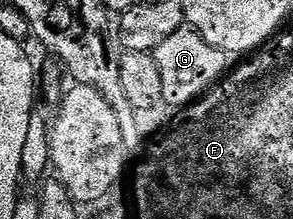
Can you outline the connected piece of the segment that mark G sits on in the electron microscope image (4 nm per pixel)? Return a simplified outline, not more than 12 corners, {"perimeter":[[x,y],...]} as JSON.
{"perimeter":[[183,27],[154,49],[162,100],[192,105],[231,54]]}

